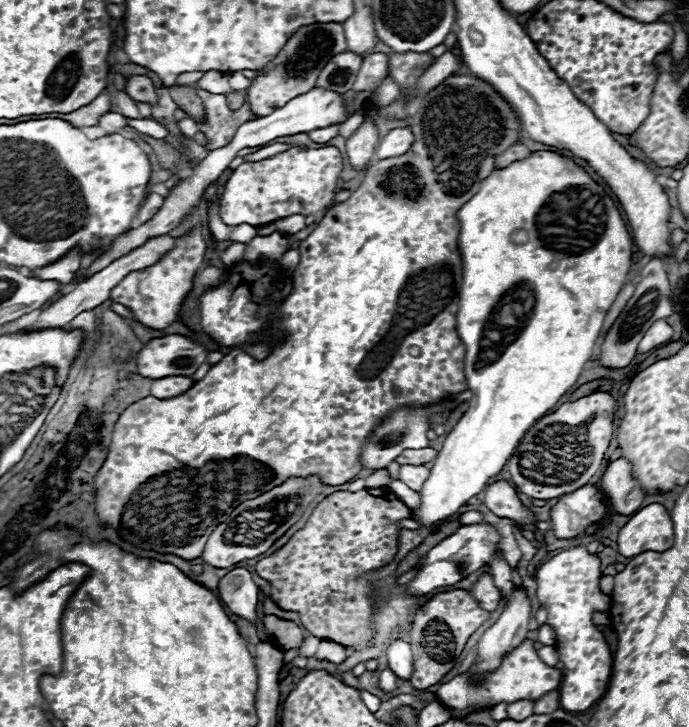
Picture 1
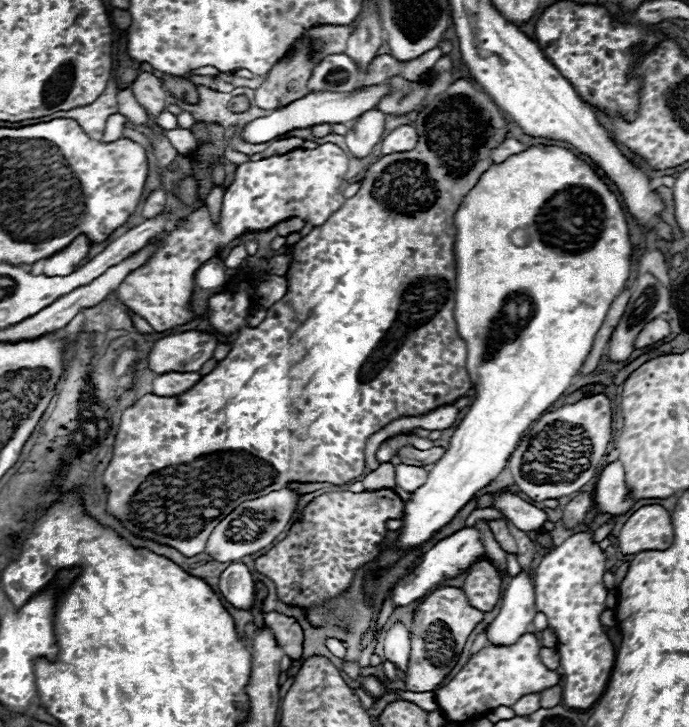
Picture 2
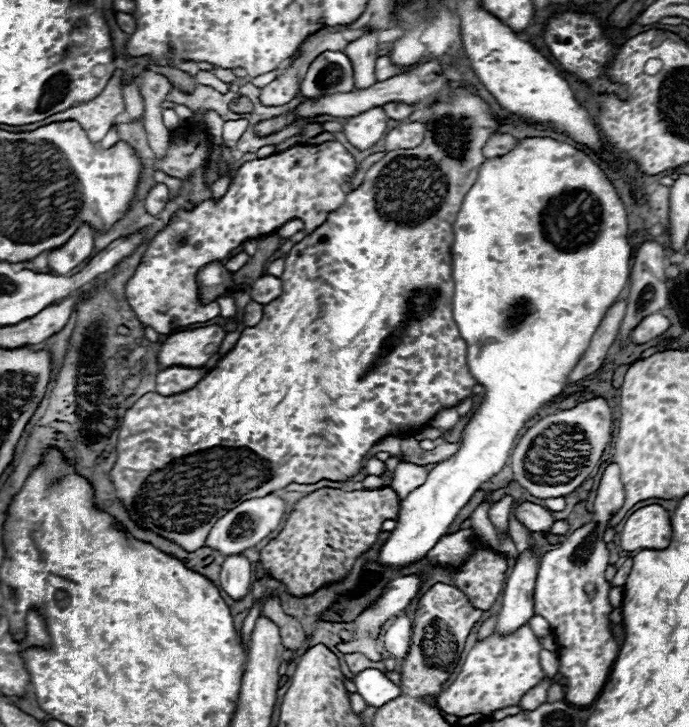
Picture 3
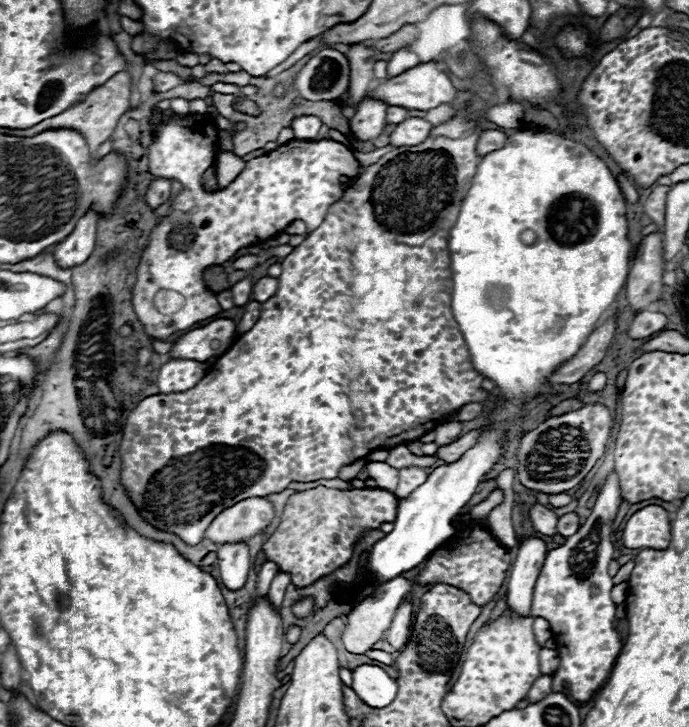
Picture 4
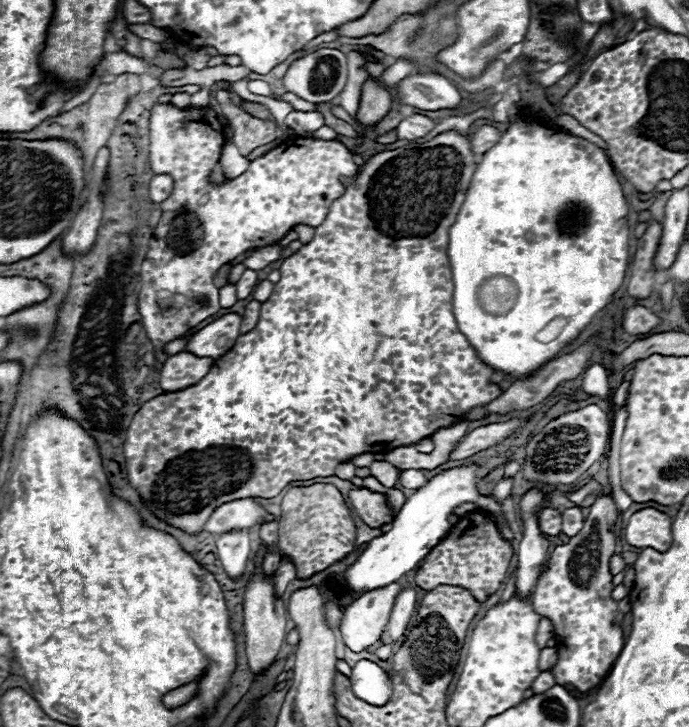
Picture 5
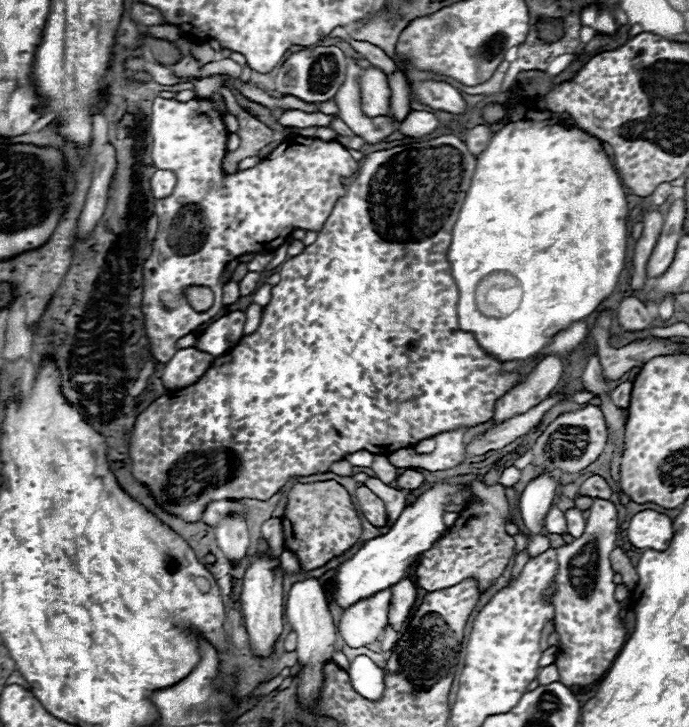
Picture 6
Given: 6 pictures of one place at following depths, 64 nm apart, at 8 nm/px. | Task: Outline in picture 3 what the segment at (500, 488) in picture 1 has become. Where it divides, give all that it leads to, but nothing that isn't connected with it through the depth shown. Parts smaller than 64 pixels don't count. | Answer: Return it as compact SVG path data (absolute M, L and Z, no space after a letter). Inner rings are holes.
M522 502L518 506L516 516L520 518L520 522L530 530L530 532L544 532L550 534L550 528L554 524L552 512L548 508L542 508L538 504L532 502Z

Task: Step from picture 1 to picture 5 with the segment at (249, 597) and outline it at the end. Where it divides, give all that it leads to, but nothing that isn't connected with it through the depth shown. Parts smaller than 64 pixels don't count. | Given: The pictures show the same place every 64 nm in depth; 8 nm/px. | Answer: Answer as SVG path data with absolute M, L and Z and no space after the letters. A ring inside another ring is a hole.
M232 530L218 536L218 560L228 576L236 578L244 574L250 556L250 540L246 530Z

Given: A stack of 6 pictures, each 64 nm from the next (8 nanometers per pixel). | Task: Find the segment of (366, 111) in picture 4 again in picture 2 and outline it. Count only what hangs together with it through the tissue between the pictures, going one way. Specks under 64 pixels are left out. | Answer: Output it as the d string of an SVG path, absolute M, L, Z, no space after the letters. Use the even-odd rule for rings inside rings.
M374 108L370 112L364 112L358 120L354 120L344 138L348 150L356 158L364 158L382 140L382 134L384 134L384 112Z

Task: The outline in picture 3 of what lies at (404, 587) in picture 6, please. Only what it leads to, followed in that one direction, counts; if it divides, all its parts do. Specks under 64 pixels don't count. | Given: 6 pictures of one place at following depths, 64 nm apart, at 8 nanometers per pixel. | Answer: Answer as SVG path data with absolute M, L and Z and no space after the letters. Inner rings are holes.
M400 614L384 634L384 648L388 650L390 658L402 660L410 648L410 638L412 638L410 618L406 614Z

